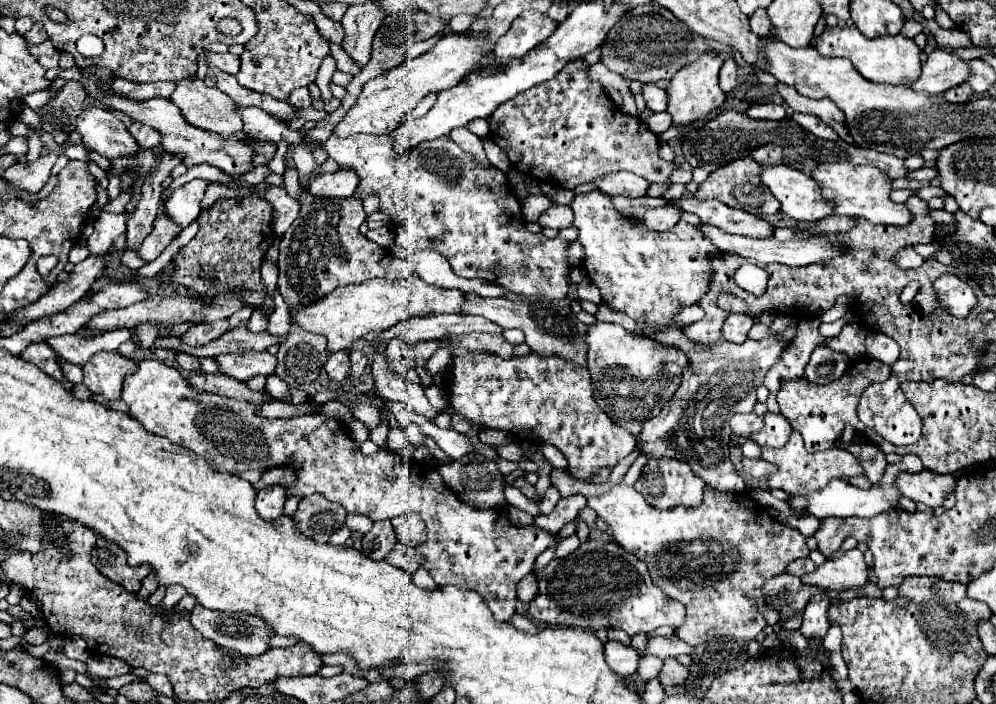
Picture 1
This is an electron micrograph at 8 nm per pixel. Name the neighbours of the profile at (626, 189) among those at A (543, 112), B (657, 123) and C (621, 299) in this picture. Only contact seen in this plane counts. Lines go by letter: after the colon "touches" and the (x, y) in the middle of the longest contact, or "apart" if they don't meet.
A: touches (625, 171)
B: apart
C: touches (603, 192)

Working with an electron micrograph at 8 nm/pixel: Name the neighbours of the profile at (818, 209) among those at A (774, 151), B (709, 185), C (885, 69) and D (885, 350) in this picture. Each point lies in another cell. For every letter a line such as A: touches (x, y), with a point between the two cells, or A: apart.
A: touches (772, 165)
B: touches (770, 190)
C: apart
D: apart

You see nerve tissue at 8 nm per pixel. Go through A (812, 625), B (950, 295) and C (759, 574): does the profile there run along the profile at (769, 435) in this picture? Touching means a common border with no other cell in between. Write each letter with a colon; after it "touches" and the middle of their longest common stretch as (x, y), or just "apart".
A: apart
B: apart
C: apart

